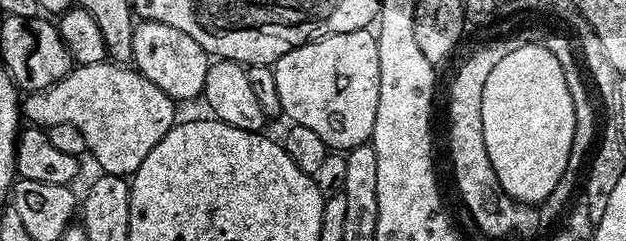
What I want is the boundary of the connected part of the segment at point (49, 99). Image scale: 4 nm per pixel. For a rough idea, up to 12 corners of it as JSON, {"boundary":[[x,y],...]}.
{"boundary":[[75,65],[20,110],[74,125],[103,174],[133,176],[174,99],[129,65]]}

